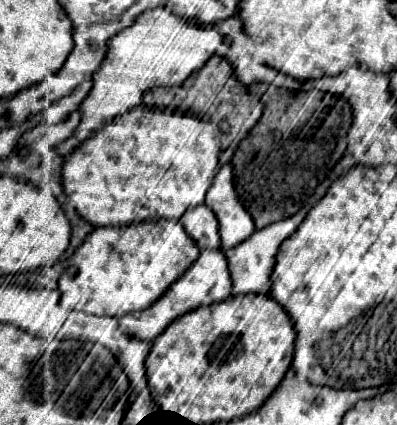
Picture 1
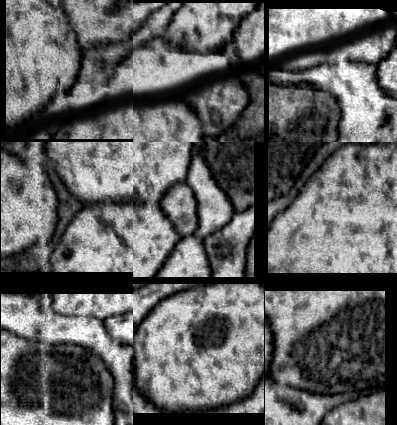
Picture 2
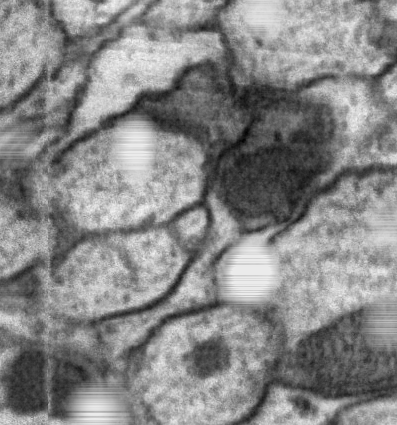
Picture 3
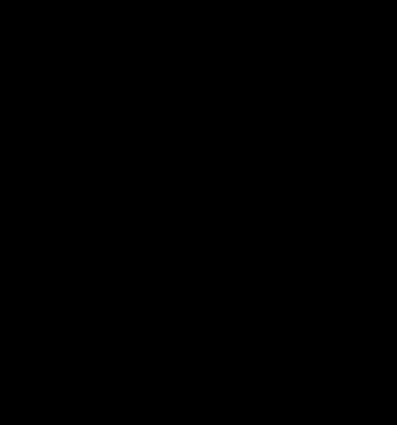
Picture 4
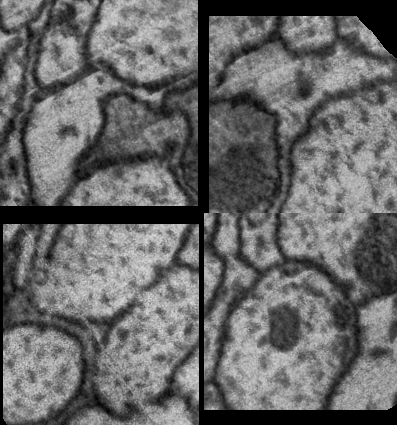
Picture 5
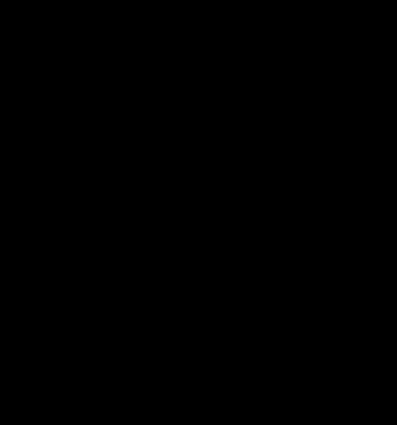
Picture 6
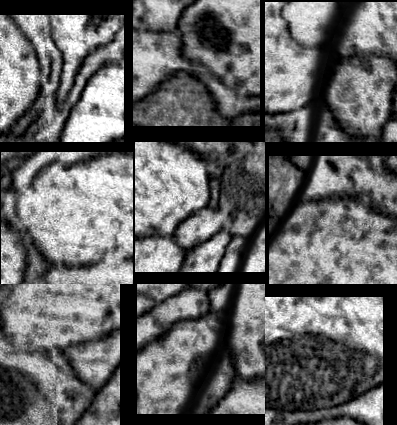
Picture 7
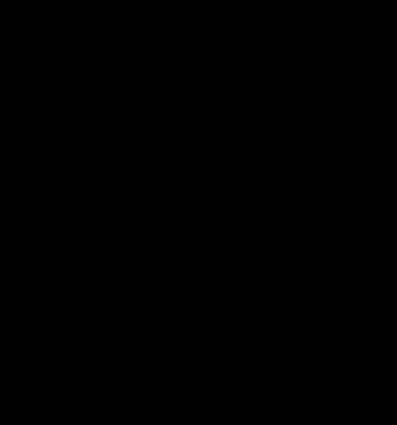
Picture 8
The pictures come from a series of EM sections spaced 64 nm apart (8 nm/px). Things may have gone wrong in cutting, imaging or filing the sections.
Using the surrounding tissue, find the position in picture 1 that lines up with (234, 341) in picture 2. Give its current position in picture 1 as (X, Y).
(238, 361)

